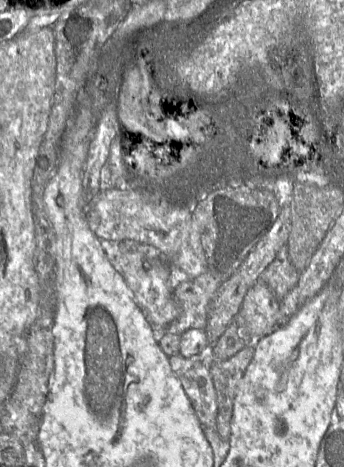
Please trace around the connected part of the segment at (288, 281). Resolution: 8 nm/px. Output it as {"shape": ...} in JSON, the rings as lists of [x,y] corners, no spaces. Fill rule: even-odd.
{"shape":[[[287,245],[281,246],[274,260],[261,274],[263,280],[280,301],[297,283],[300,272],[292,265]]]}

